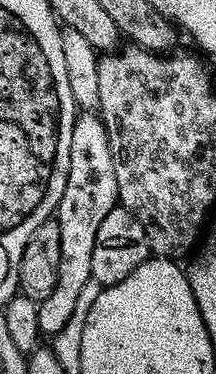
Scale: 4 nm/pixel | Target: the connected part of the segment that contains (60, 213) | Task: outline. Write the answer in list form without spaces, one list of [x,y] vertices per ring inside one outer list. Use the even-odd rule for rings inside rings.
[[[77,114],[74,129],[70,137],[70,169],[66,189],[60,203],[56,206],[54,217],[58,221],[60,234],[60,264],[58,281],[54,293],[38,304],[38,325],[45,336],[56,335],[66,321],[74,314],[74,305],[78,302],[78,293],[90,281],[90,256],[94,253],[94,237],[98,237],[98,225],[106,218],[110,209],[118,206],[120,194],[118,181],[114,177],[114,157],[110,153],[110,141],[99,114]]]

